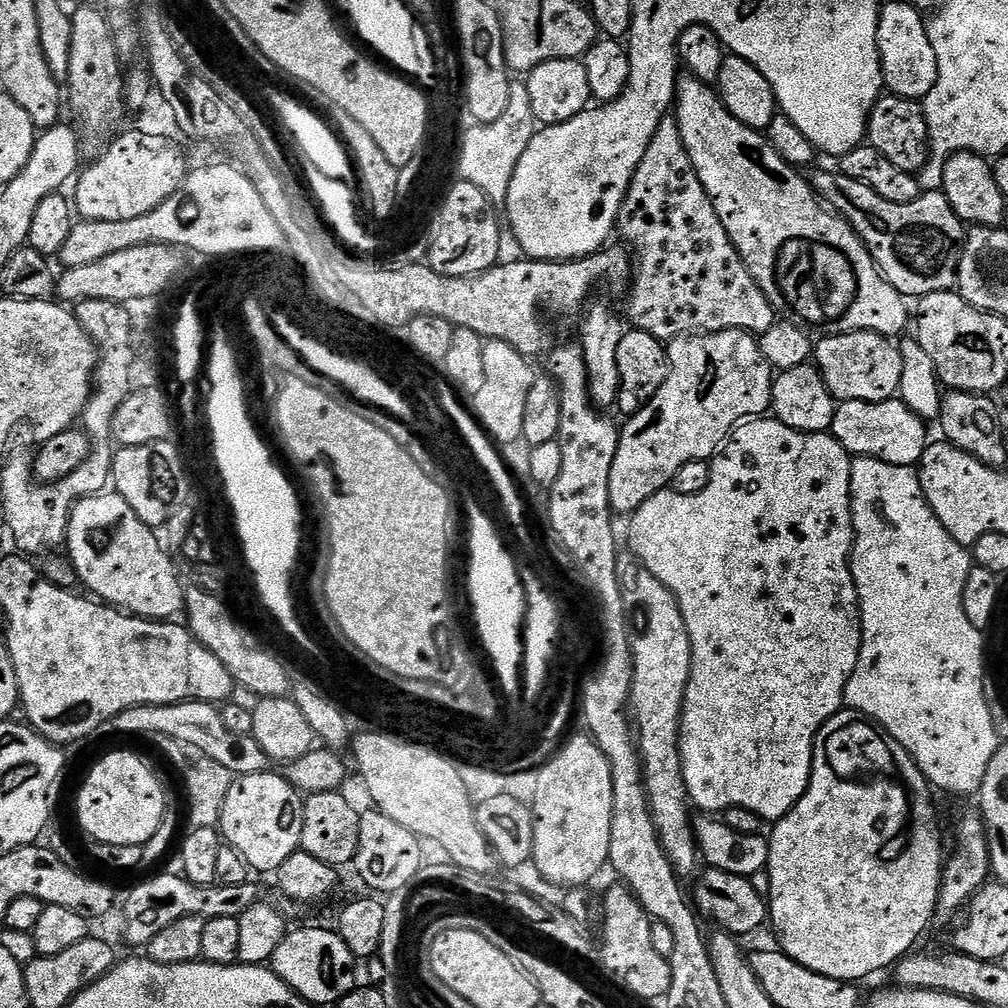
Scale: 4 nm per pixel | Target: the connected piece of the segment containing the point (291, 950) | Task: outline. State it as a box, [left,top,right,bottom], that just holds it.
[270,928,358,1006]

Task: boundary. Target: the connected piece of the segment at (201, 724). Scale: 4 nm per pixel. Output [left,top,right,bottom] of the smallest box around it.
[114,700,270,776]

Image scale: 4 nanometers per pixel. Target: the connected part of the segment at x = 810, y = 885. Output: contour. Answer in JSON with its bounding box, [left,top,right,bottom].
[766,707,946,970]

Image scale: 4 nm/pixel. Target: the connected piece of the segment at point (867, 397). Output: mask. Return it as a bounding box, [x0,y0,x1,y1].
[814,332,902,404]

